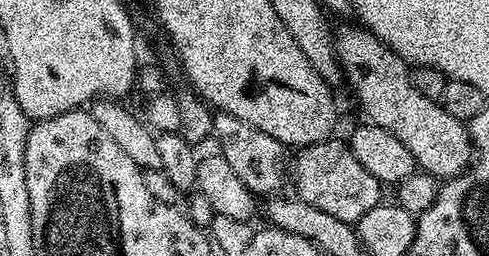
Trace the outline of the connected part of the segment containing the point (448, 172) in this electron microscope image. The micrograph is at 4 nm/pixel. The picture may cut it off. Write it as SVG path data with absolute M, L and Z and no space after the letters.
M351 24L340 25L343 27L340 30L338 28L335 34L335 51L346 85L351 85L360 108L367 113L366 121L372 126L385 128L385 132L393 132L393 136L397 136L397 140L401 140L401 144L409 148L409 156L413 156L416 167L422 173L431 174L436 180L456 178L458 174L462 174L470 166L473 157L468 127L461 120L449 116L442 104L429 100L429 96L421 96L421 92L413 88L409 64L401 56L397 56L397 52L389 49L378 36L362 25L347 25Z

